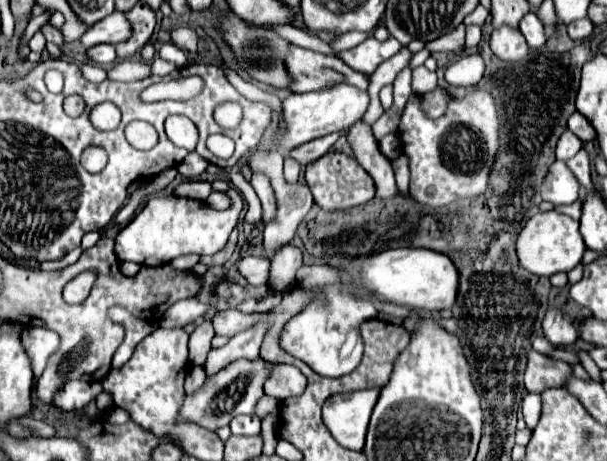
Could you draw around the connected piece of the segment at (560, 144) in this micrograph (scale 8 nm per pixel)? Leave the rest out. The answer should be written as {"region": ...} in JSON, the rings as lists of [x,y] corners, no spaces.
{"region":[[[565,129],[563,135],[561,135],[559,141],[557,141],[555,155],[557,155],[557,159],[567,161],[567,159],[571,159],[581,147],[583,147],[583,141],[581,141],[577,135],[573,135],[569,129]]]}

